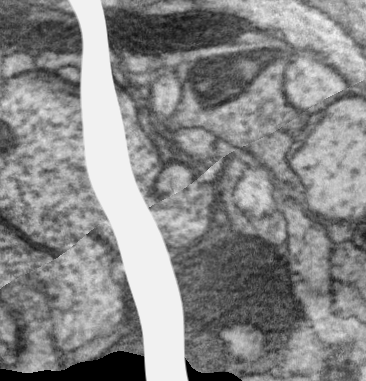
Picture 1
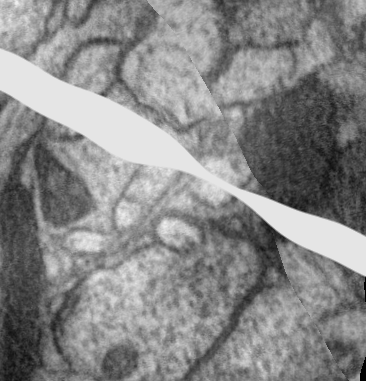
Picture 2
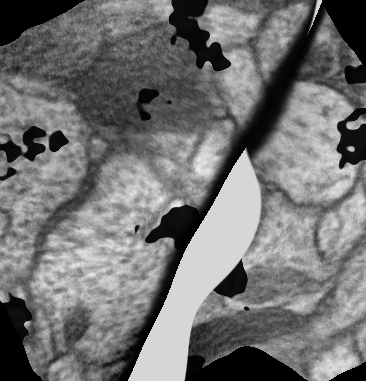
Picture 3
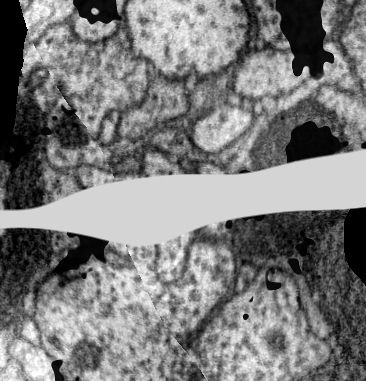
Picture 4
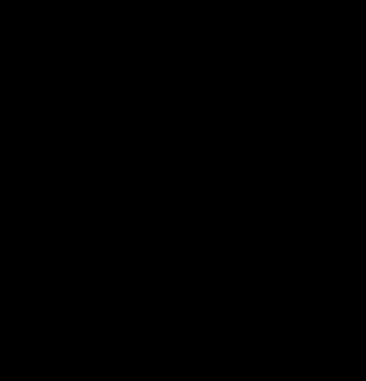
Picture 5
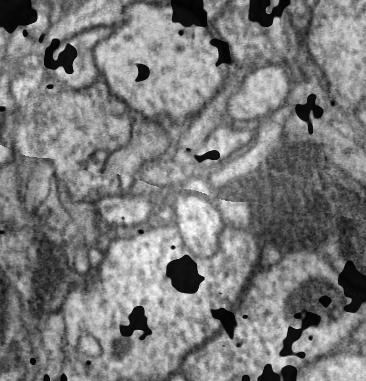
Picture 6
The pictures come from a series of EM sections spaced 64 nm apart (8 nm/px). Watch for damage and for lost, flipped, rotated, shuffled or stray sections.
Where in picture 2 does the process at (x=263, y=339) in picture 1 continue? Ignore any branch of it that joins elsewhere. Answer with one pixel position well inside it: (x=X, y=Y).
(x=349, y=128)

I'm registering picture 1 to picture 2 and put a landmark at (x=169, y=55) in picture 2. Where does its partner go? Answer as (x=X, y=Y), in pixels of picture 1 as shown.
(x=359, y=151)

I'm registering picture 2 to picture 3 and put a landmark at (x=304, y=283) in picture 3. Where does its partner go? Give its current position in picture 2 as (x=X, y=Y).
(x=46, y=162)

